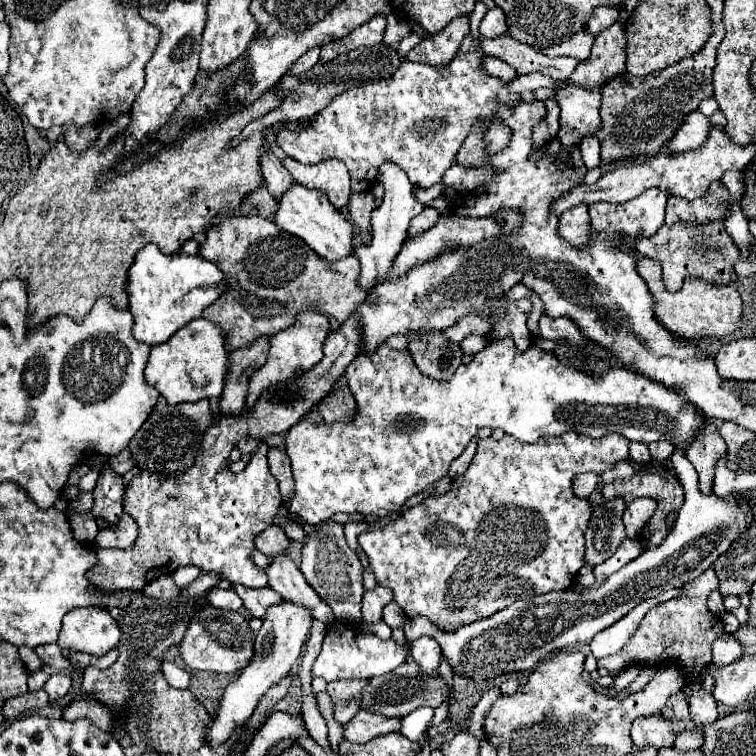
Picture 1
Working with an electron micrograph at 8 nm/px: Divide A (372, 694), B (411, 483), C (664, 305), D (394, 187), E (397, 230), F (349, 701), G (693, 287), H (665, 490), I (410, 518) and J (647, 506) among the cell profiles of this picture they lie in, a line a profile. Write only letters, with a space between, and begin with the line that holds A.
A
B
C G
D E
F
H
I
J

